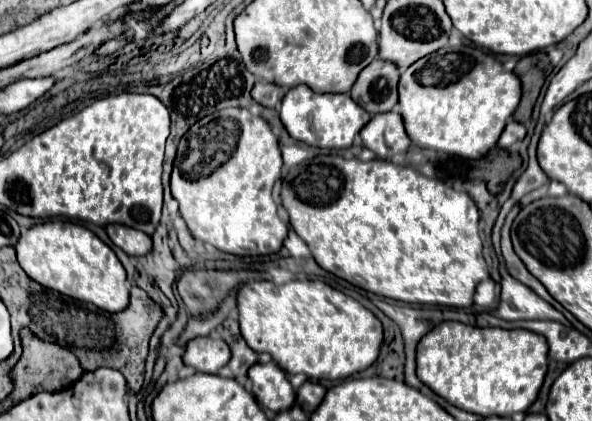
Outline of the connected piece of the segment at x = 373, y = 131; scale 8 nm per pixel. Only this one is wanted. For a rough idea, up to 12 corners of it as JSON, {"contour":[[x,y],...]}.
{"contour":[[397,111],[379,113],[361,141],[379,159],[407,153],[409,137]]}

